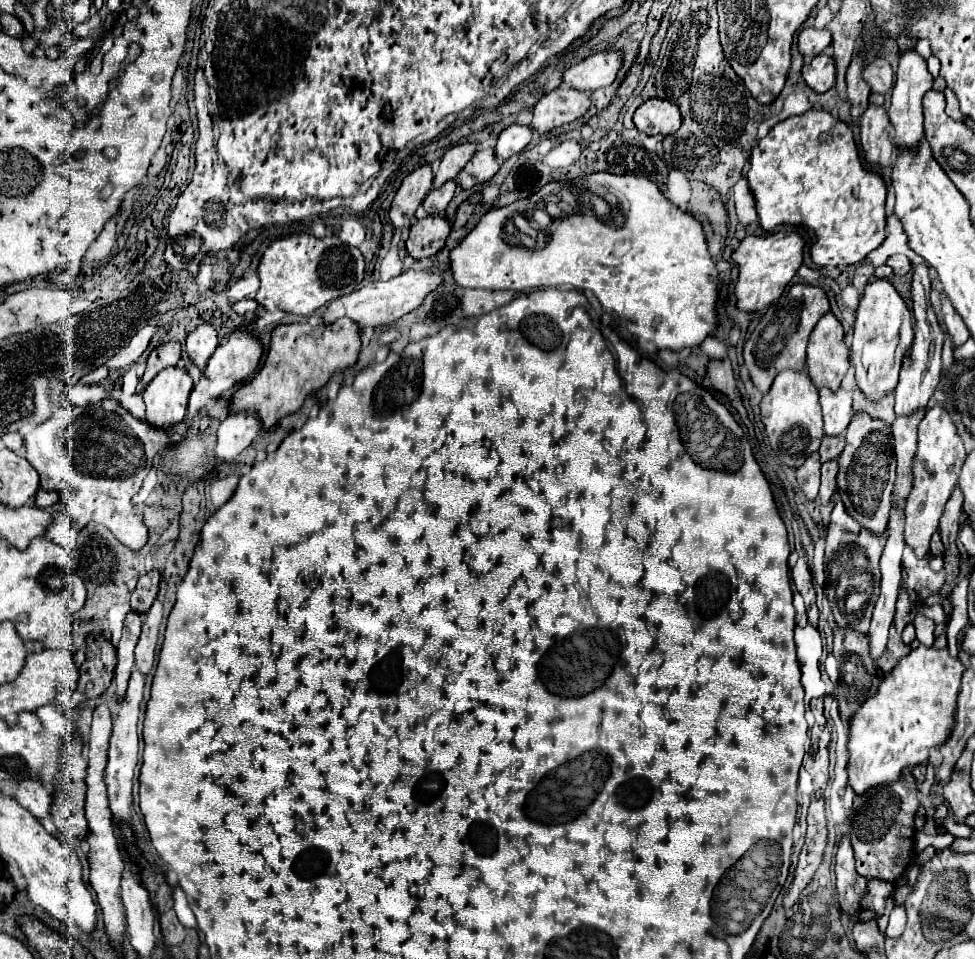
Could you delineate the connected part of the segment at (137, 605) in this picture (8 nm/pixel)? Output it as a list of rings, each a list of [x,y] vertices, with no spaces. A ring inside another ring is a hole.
[[[156,568],[146,572],[144,576],[140,576],[138,586],[132,592],[132,610],[134,612],[142,614],[152,606],[156,594],[158,594],[158,582],[160,582],[160,572]]]

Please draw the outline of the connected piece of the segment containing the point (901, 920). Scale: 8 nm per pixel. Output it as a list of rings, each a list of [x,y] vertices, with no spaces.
[[[896,906],[896,908],[890,912],[890,922],[888,922],[886,936],[888,936],[888,938],[898,938],[898,936],[904,932],[904,924],[906,924],[904,908],[902,908],[902,906]]]

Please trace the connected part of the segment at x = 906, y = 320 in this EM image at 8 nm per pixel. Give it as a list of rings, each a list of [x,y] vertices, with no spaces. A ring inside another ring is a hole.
[[[888,280],[870,282],[856,312],[852,342],[852,364],[856,370],[856,382],[866,394],[866,398],[876,402],[896,390],[898,372],[902,368],[904,356],[908,356],[912,350],[912,342],[914,318],[906,302],[900,298],[896,288]]]

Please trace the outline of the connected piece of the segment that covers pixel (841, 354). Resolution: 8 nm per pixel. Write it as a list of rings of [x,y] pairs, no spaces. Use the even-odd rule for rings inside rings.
[[[828,312],[820,318],[808,342],[808,374],[816,388],[838,390],[848,372],[848,348],[840,320]]]

